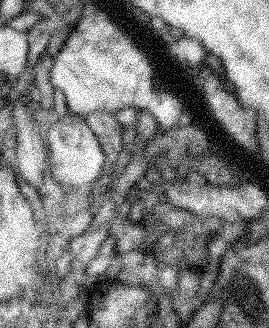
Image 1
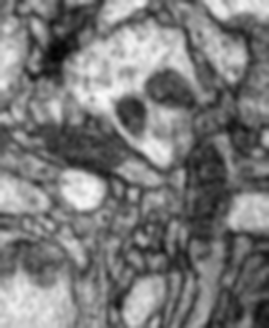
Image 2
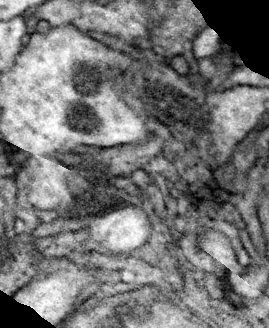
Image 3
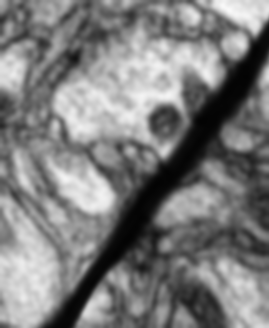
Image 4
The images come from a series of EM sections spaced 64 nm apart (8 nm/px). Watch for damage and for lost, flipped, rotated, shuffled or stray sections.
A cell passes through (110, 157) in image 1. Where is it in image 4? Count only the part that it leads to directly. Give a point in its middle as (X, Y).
(107, 155)

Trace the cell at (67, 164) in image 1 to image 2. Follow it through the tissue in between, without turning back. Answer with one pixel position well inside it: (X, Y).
(85, 191)

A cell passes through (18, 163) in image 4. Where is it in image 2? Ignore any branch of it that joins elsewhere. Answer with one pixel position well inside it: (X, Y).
(65, 237)

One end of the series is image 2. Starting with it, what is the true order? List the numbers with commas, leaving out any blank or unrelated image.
2, 3, 4, 1

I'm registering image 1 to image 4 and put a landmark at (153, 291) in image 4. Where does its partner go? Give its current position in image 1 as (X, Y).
(204, 290)

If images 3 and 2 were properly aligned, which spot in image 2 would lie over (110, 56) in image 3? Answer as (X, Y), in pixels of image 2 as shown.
(193, 83)

